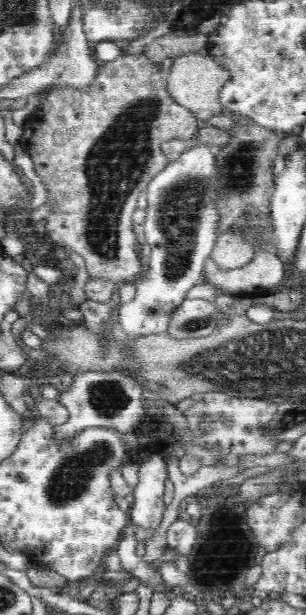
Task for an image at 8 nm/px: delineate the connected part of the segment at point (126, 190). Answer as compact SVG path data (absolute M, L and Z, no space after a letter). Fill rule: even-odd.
M141 54L141 58L119 56L113 62L101 64L99 72L105 72L105 74L99 74L97 78L94 78L95 84L93 84L93 88L89 92L75 92L75 88L51 88L43 100L40 101L38 107L32 112L32 115L24 122L24 131L19 144L22 145L27 154L30 154L33 160L33 168L41 179L41 183L45 185L48 193L47 199L53 205L51 214L45 218L49 238L53 242L57 242L59 246L67 246L79 256L83 256L90 278L100 278L100 280L110 280L111 282L122 284L128 281L136 282L141 280L143 274L146 274L145 261L139 254L136 254L135 221L132 221L131 218L133 217L133 212L137 210L139 198L145 194L145 190L151 180L159 174L159 171L163 171L168 166L169 160L162 151L161 146L171 140L191 138L199 129L199 126L197 126L199 119L187 107L181 106L170 97L170 93L166 89L167 82L165 82L165 76L163 76L165 72L161 70L161 66L149 64L149 55Z

